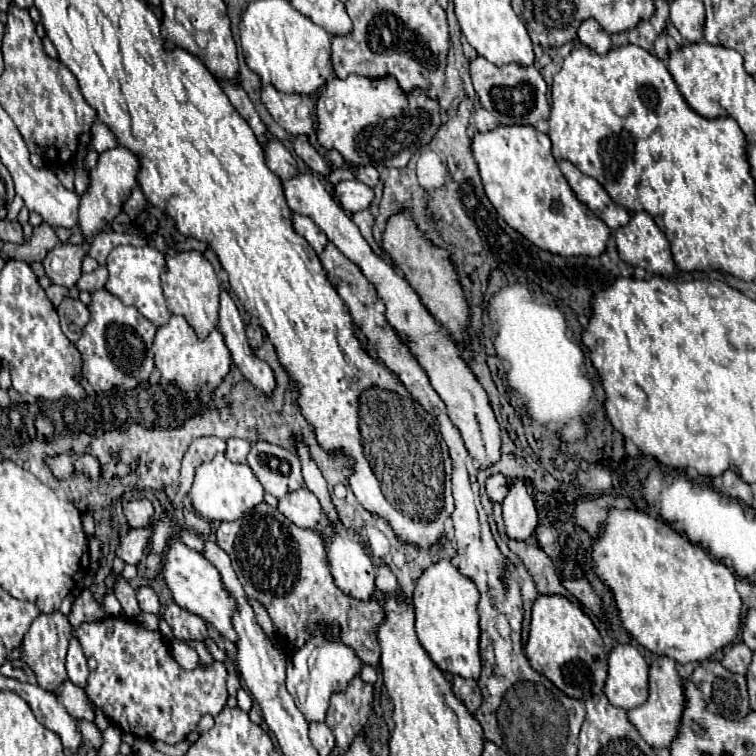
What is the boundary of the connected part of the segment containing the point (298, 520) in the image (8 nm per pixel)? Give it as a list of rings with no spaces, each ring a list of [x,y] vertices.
[[[300,488],[298,492],[290,492],[286,494],[280,504],[278,510],[296,526],[300,528],[314,528],[322,516],[322,508],[318,498],[308,490],[308,488]]]

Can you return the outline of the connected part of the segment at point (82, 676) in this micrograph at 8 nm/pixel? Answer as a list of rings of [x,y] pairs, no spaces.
[[[72,636],[70,638],[70,646],[68,646],[68,654],[66,654],[66,670],[68,670],[68,678],[78,684],[78,686],[86,686],[86,676],[88,676],[88,666],[86,666],[86,658],[82,652],[80,642]]]

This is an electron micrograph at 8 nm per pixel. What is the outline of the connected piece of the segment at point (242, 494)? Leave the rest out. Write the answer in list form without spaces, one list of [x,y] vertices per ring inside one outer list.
[[[218,454],[210,462],[202,462],[196,468],[194,482],[190,488],[190,502],[194,512],[206,520],[218,520],[218,522],[238,520],[244,512],[252,510],[262,500],[264,500],[264,488],[248,464],[234,464],[224,454]]]

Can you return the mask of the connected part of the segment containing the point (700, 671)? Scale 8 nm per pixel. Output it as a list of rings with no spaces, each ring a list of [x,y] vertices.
[[[706,660],[696,666],[692,682],[704,694],[710,712],[728,720],[742,720],[750,714],[746,676],[722,668],[720,662]]]

